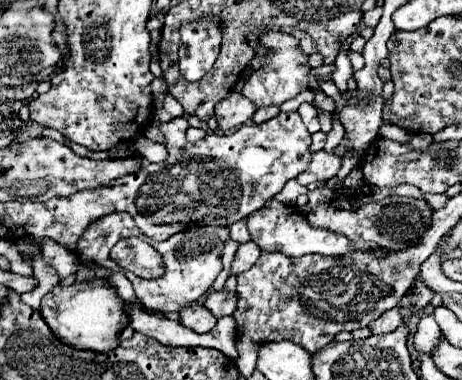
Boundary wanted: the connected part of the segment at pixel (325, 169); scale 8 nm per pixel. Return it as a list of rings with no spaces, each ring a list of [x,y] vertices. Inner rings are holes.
[[[320,150],[316,154],[312,154],[308,168],[296,176],[296,182],[302,186],[308,186],[318,180],[328,180],[328,178],[336,176],[336,172],[340,170],[340,164],[342,164],[342,160],[336,158],[336,154],[326,154],[324,150]]]

